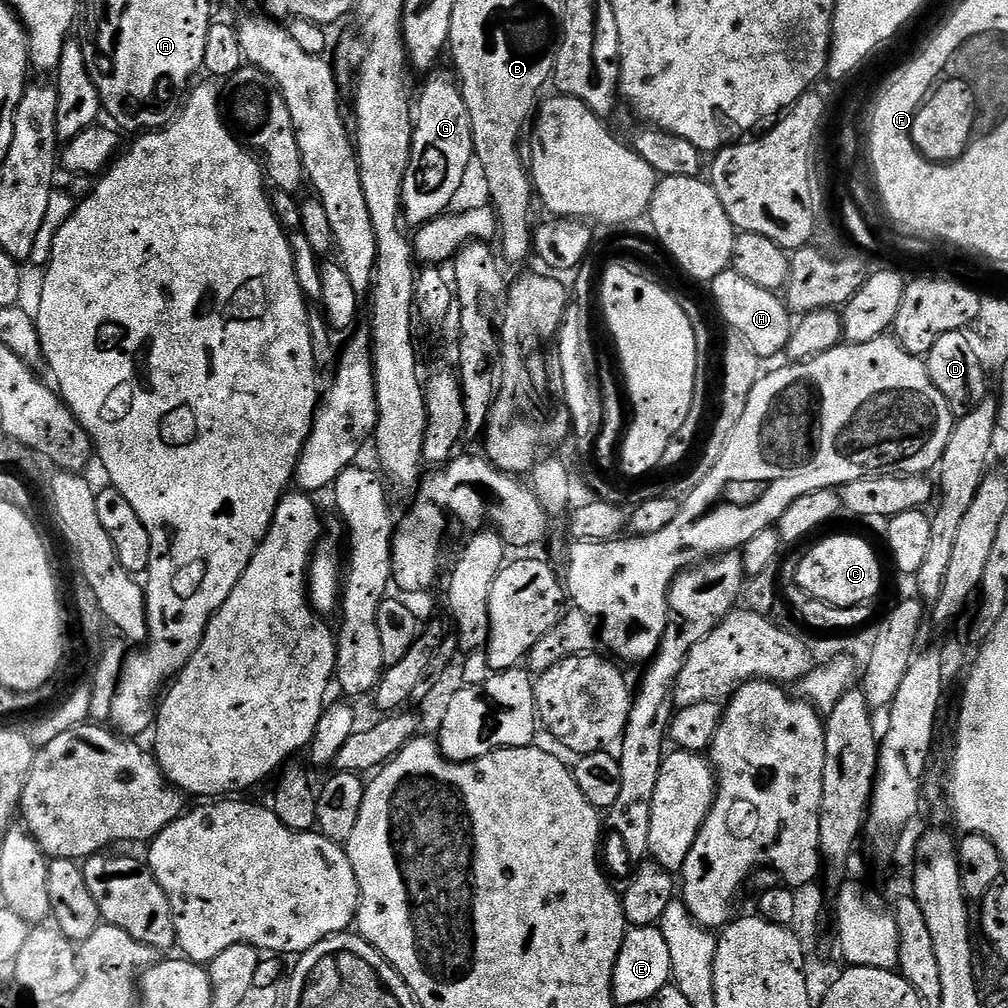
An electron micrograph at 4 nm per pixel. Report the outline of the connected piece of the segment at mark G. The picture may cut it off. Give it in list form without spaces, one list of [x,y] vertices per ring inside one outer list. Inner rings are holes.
[[[435,71],[416,100],[411,158],[402,184],[402,215],[407,225],[421,226],[443,215],[458,192],[468,162],[475,155],[469,111],[457,81]]]

